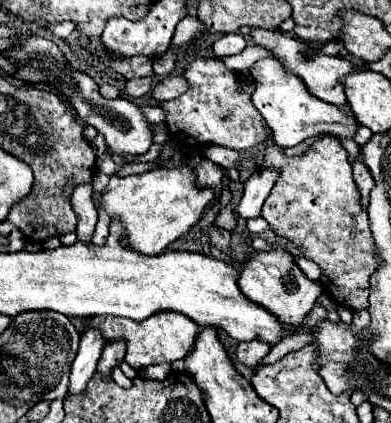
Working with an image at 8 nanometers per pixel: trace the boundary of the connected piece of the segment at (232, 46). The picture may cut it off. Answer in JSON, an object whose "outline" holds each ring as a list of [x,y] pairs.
{"outline":[[[237,32],[237,34],[221,36],[221,38],[213,44],[213,52],[215,52],[217,58],[223,58],[223,56],[229,56],[229,54],[239,54],[239,52],[243,52],[245,46],[247,46],[245,38]]]}

